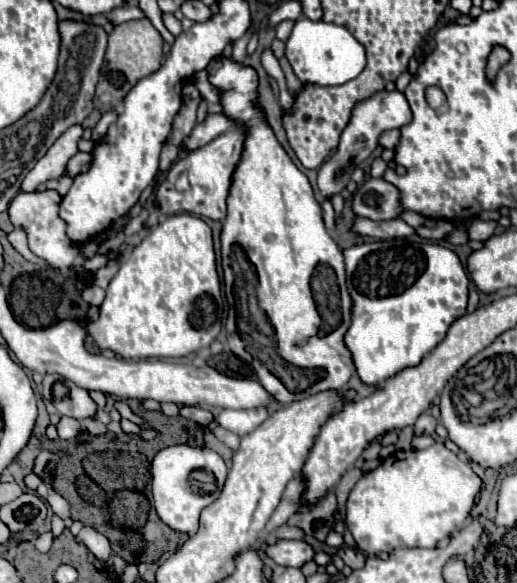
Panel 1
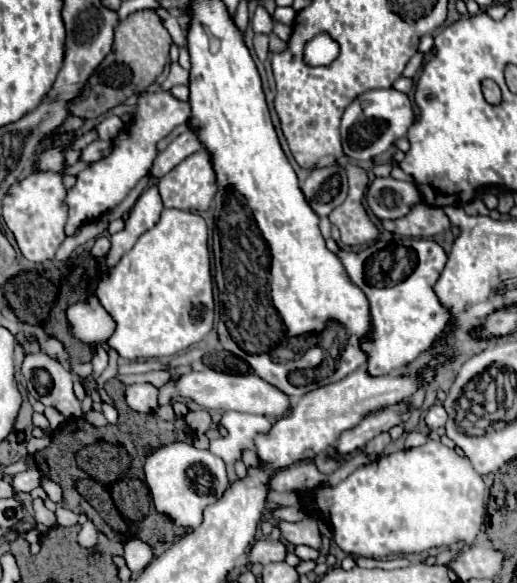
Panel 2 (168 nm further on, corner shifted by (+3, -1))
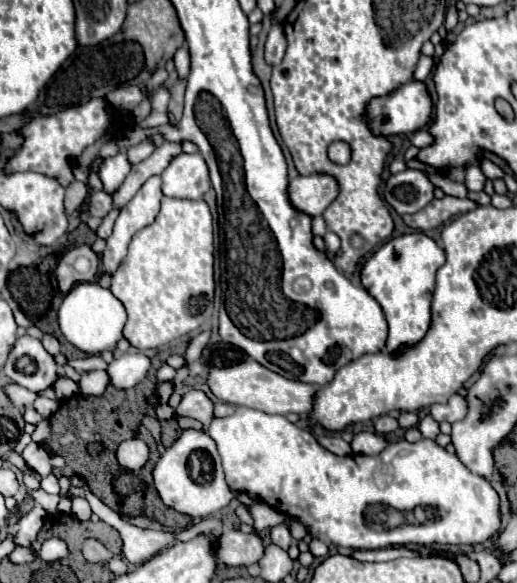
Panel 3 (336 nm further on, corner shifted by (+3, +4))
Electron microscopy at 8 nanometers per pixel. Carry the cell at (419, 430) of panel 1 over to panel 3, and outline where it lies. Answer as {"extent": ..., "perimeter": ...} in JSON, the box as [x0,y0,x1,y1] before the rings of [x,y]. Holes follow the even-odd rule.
{"extent":[430,395,468,423],"perimeter":[[[452,395],[446,405],[434,405],[434,407],[430,407],[430,415],[438,423],[442,423],[442,421],[456,423],[456,421],[464,419],[466,413],[468,413],[468,403],[466,403],[466,397],[462,397],[462,395]]]}

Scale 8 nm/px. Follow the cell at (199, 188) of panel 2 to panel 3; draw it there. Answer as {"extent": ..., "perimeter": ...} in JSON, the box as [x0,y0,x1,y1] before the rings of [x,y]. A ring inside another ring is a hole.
{"extent":[162,153,210,199],"perimeter":[[[180,153],[162,173],[162,193],[178,199],[202,199],[210,189],[210,175],[200,153]]]}

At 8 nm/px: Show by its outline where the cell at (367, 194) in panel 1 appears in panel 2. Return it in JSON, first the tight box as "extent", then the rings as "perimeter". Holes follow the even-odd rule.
{"extent":[366,178,420,220],"perimeter":[[[374,178],[366,188],[366,202],[372,214],[380,220],[396,220],[406,216],[414,204],[420,202],[418,190],[412,182],[394,178]]]}

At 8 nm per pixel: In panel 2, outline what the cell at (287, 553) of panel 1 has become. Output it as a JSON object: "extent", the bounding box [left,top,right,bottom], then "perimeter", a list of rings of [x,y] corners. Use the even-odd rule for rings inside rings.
{"extent":[248,540,286,564],"perimeter":[[[256,540],[248,560],[250,562],[260,562],[260,564],[272,564],[272,562],[282,562],[286,558],[286,544],[280,540]]]}

